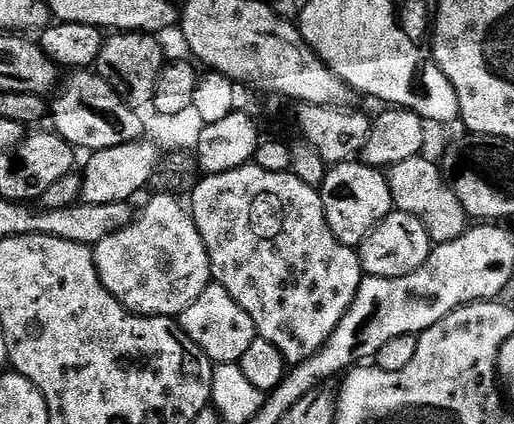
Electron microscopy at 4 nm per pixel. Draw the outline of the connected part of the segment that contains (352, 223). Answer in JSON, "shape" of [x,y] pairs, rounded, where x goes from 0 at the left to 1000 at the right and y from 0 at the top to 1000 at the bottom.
{"shape":[[[702,377],[650,384],[625,441],[628,488],[640,538],[665,580],[696,583],[737,526],[765,500],[768,474],[743,399],[714,392]]]}

